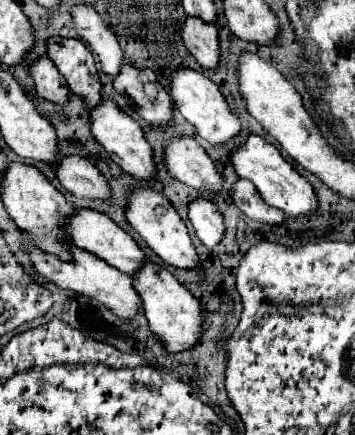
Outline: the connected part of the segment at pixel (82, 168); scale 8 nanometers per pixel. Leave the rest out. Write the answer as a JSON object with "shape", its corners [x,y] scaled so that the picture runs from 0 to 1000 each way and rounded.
{"shape":[[[180,361],[175,384],[163,384],[158,402],[175,430],[214,453],[270,457],[293,467],[310,462],[310,425],[299,407],[231,361]]]}

